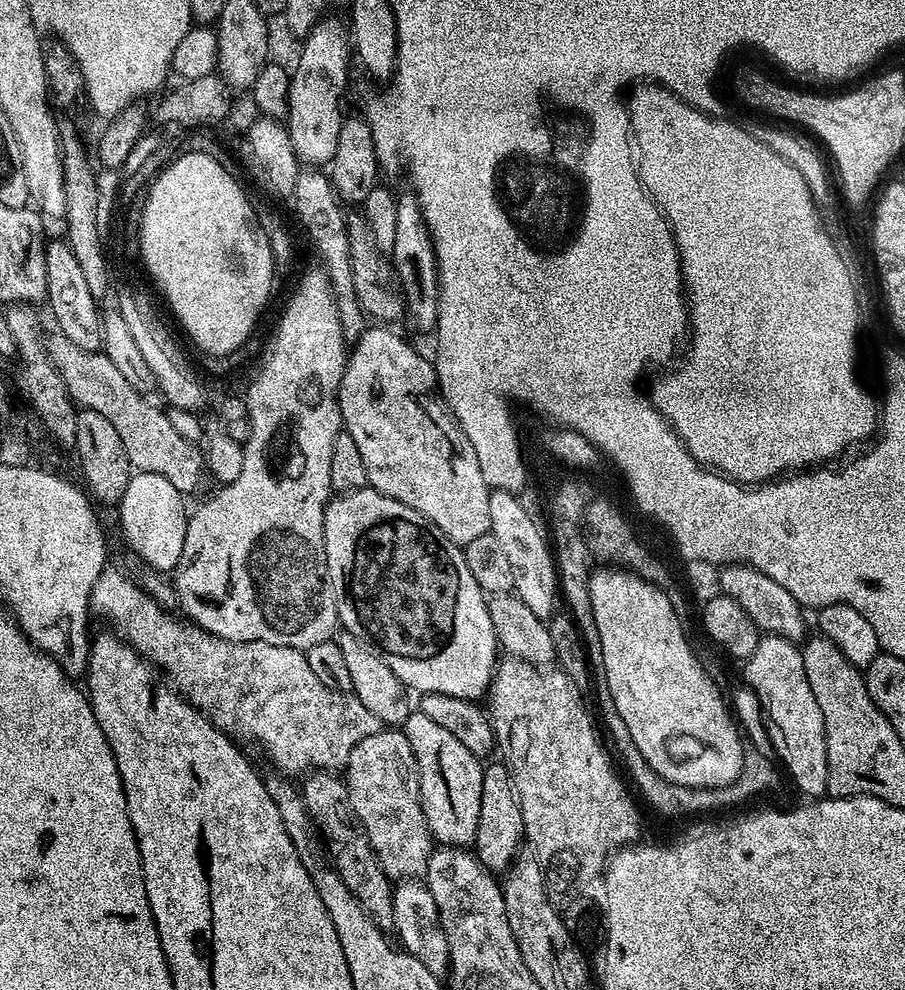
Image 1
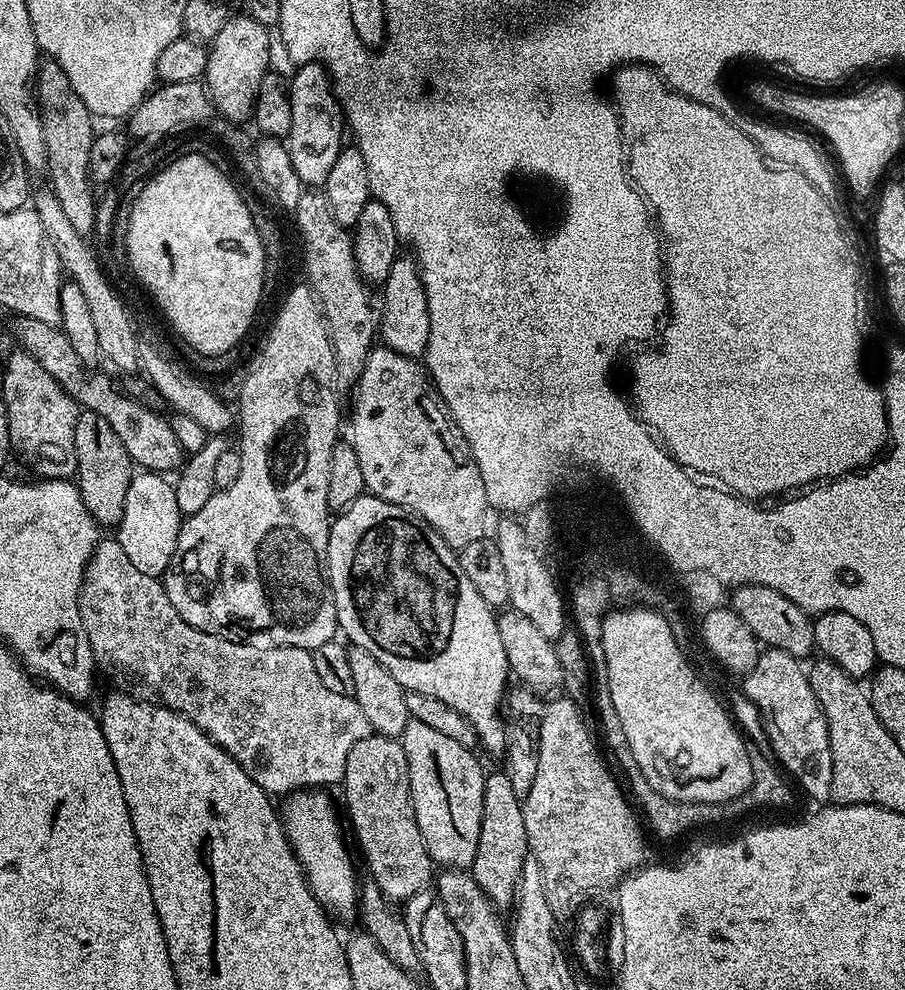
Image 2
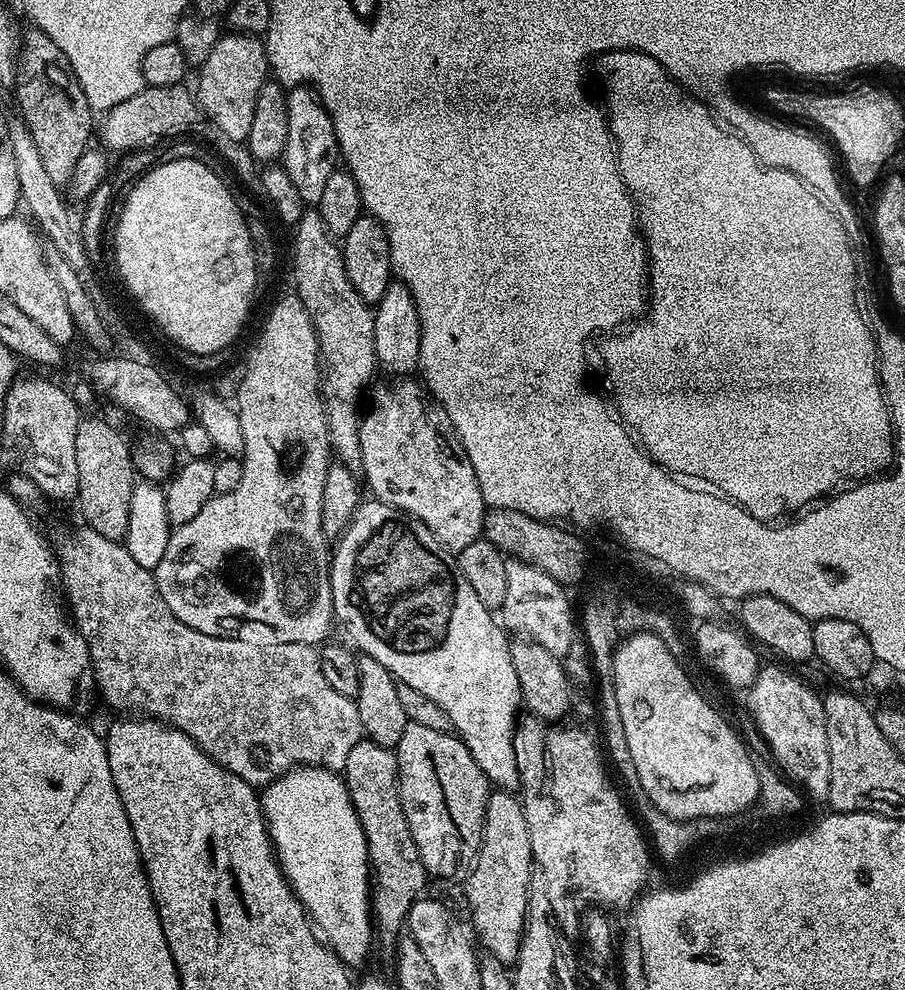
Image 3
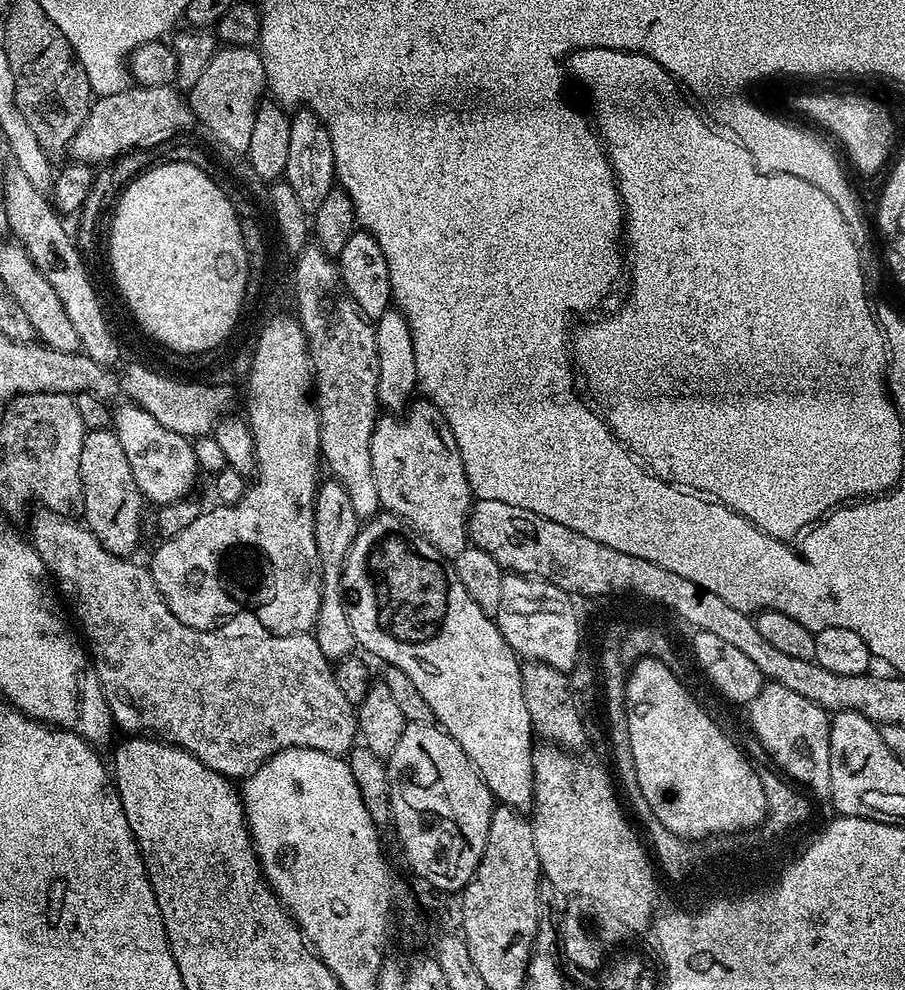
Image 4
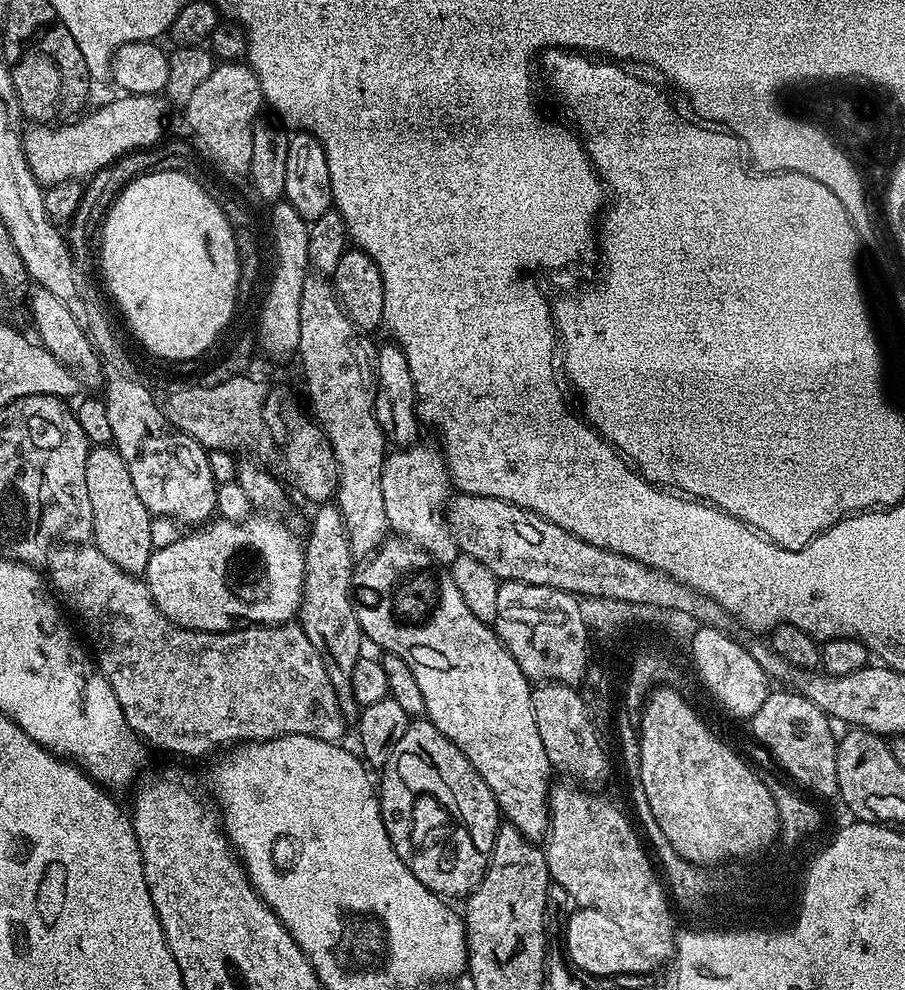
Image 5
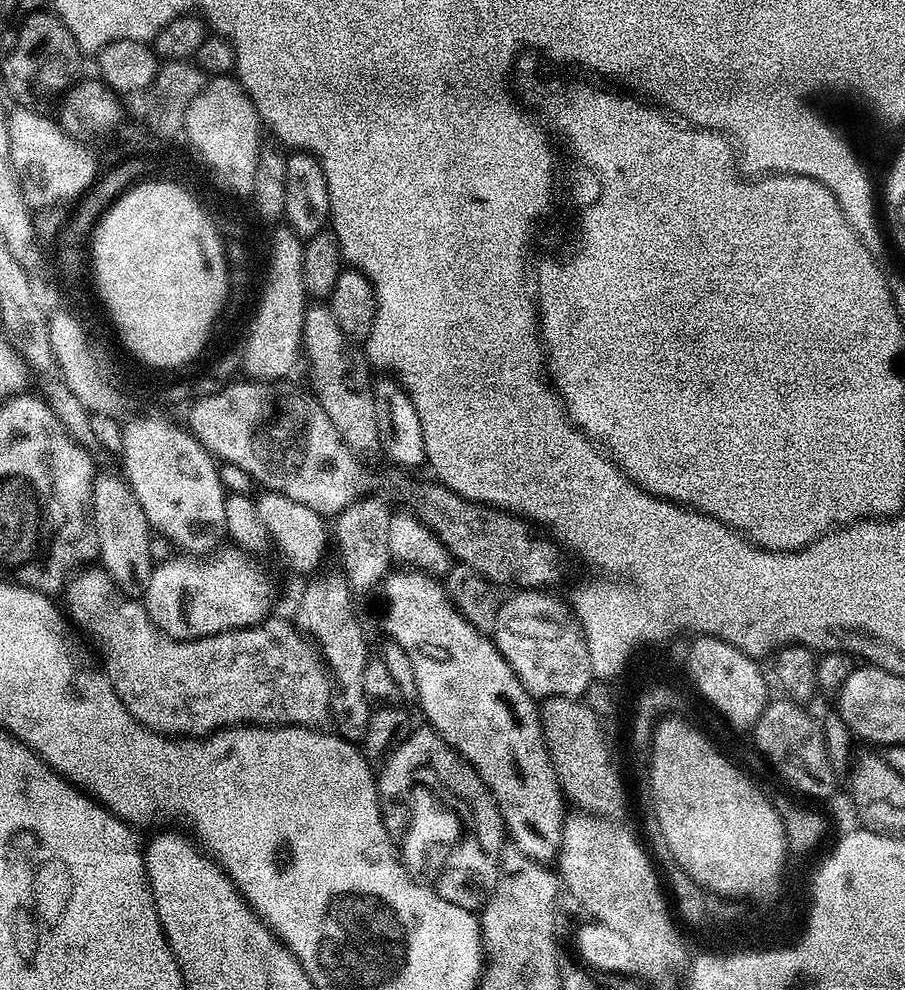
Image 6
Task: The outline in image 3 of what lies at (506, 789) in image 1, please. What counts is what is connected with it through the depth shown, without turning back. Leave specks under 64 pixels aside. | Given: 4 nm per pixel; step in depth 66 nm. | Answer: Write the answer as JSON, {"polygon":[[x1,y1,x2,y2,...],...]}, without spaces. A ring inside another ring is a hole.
{"polygon":[[508,790,489,791,480,849,463,888,468,895,468,904,472,907,470,928,479,947,483,951,485,948,491,959,504,966,515,965,518,958,524,937,524,922,528,919,532,872,534,876,530,829,526,826,521,797]]}

